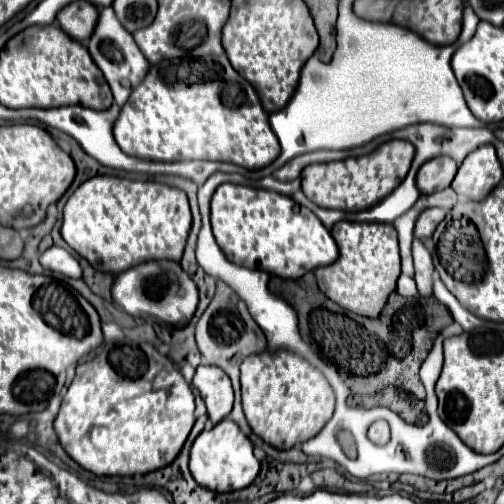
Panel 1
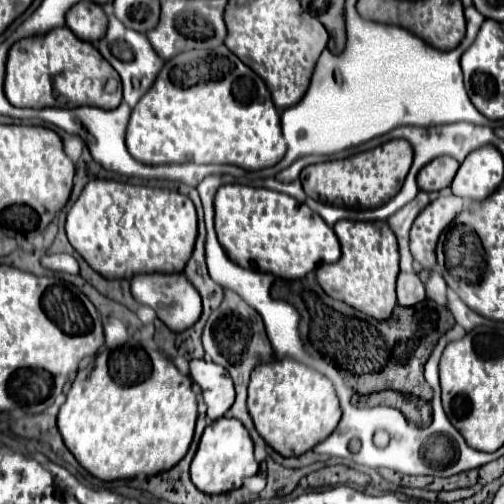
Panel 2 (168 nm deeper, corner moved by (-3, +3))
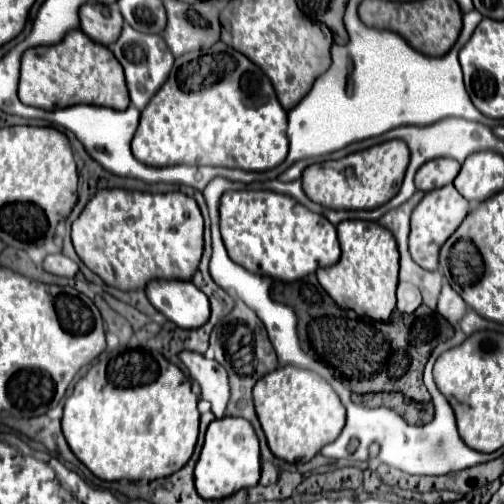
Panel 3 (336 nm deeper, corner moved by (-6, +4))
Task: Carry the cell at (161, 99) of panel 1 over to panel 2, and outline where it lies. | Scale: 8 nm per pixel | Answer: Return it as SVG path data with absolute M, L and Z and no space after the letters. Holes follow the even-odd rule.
M224 45L216 49L186 51L164 63L154 85L132 111L126 131L126 147L134 159L148 165L192 161L238 165L246 171L272 167L286 153L286 141L280 131L280 113L270 99L266 83Z

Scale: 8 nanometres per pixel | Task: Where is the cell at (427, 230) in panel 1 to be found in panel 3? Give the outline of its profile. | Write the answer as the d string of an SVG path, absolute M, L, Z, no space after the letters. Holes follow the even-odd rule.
M447 184L445 188L437 188L425 194L425 198L417 204L411 216L411 234L409 234L409 252L421 268L437 270L439 250L443 242L455 232L455 228L459 228L459 224L463 222L469 210L471 210L471 204L455 190L453 184Z

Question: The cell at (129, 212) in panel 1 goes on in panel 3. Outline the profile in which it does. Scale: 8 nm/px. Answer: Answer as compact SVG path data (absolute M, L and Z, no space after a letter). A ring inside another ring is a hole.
M99 190L83 208L71 228L73 246L83 264L93 270L107 286L137 290L153 278L191 280L203 254L203 218L197 202L181 192L149 194L137 190Z

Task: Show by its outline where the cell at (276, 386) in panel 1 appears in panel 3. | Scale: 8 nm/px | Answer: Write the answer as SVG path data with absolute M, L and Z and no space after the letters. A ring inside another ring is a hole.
M281 366L257 380L253 386L253 402L271 452L287 462L311 460L345 426L345 408L329 382L297 366Z

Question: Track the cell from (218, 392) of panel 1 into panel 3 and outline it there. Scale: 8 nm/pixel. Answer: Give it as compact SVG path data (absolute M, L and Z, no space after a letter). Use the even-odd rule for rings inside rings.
M185 350L179 354L179 358L189 368L191 378L199 382L201 398L211 402L211 410L213 410L215 418L223 418L229 396L231 396L227 370L223 366L219 366L215 360L207 360L205 356L201 356L197 352Z

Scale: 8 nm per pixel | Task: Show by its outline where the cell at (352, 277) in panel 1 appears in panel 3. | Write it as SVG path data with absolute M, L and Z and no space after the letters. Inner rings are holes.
M345 220L337 226L341 260L333 266L319 268L317 278L323 290L341 306L351 308L359 316L373 320L389 320L395 310L395 288L399 274L399 250L393 234L377 222Z

